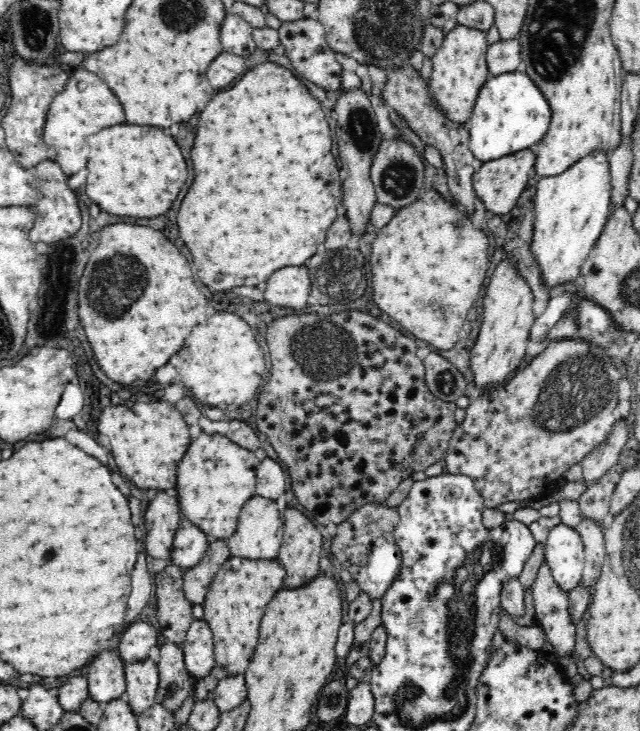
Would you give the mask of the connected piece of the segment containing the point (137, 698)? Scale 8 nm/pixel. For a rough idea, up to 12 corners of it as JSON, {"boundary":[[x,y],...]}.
{"boundary":[[125,665],[124,697],[135,715],[157,703],[158,665]]}

